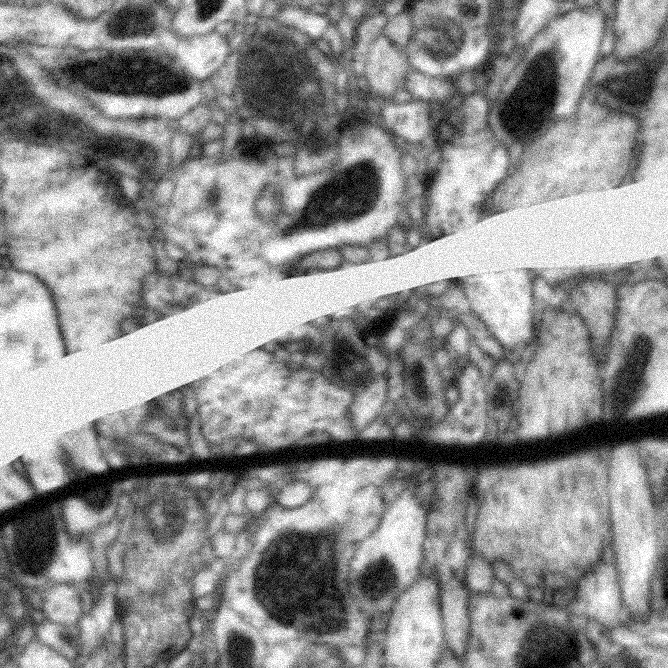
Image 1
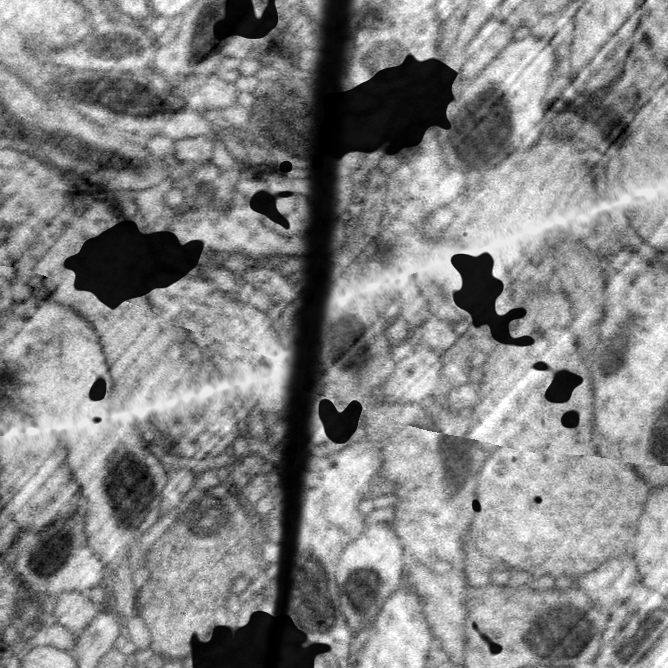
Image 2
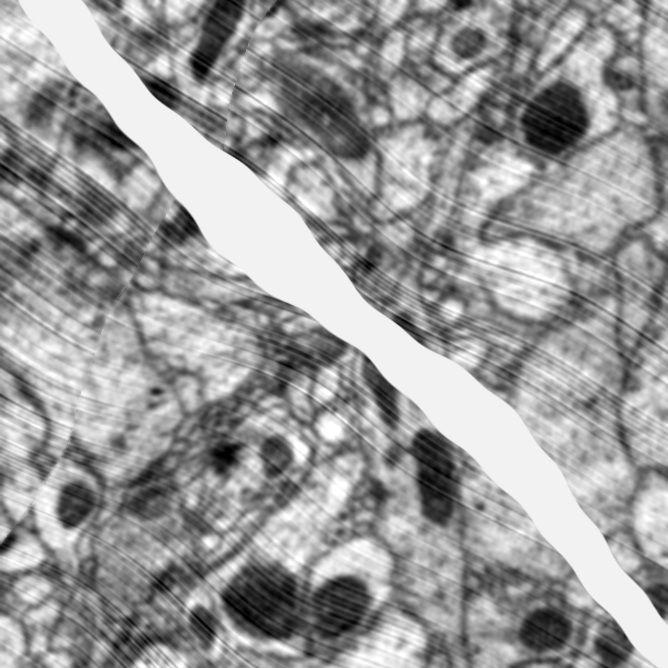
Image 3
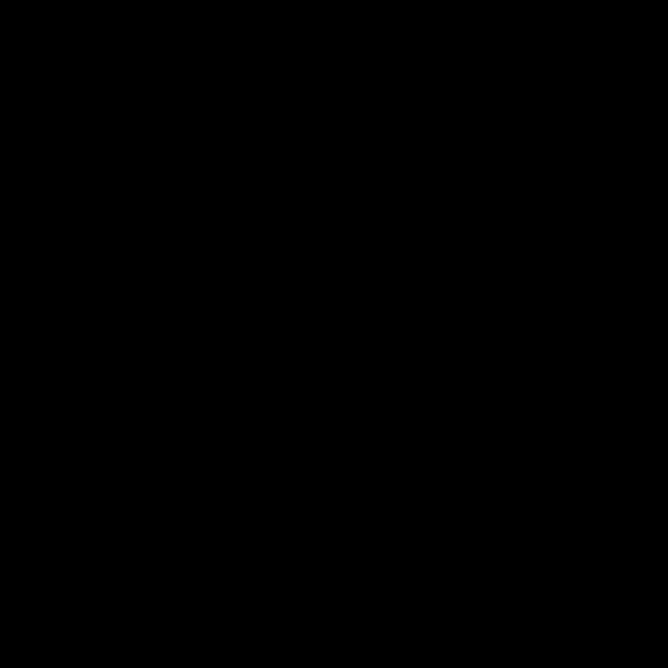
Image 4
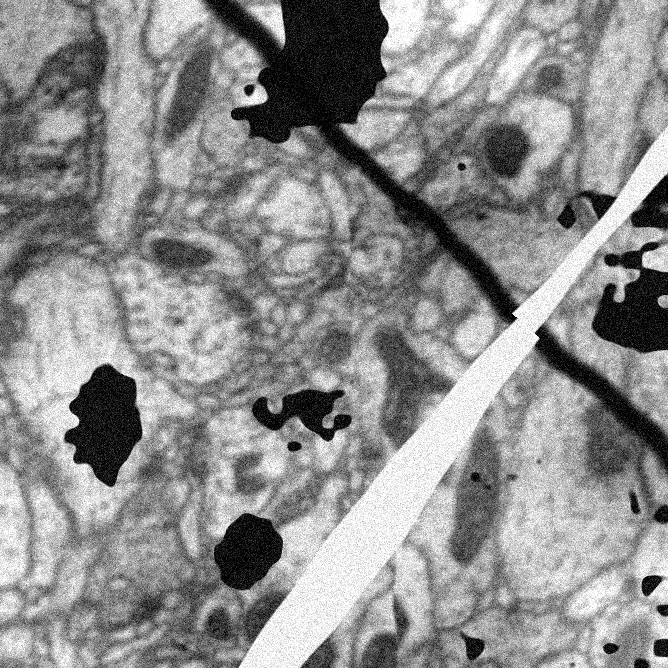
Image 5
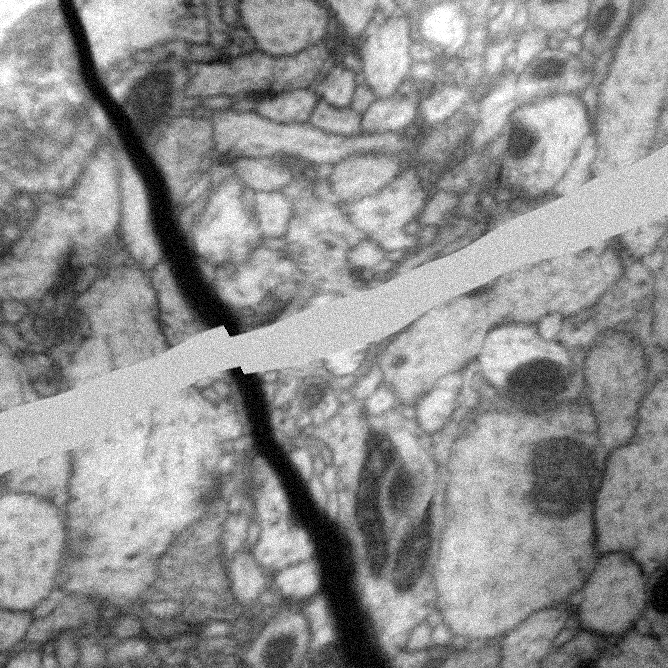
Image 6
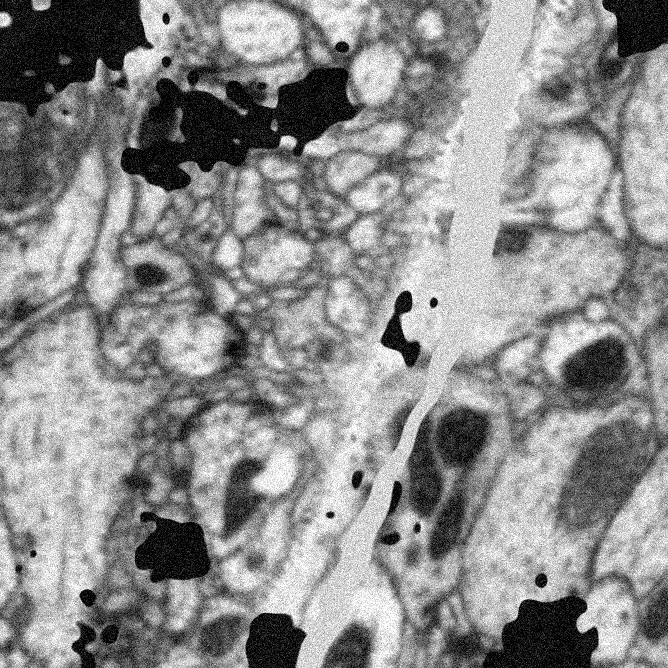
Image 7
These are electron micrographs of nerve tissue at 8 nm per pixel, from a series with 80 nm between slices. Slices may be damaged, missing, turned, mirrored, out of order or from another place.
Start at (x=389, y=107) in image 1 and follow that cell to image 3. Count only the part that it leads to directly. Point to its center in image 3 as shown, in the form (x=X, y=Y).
(x=448, y=111)

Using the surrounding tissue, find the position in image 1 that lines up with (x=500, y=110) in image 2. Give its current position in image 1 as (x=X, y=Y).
(x=542, y=92)

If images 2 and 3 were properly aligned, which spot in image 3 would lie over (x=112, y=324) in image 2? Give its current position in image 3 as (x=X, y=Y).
(x=53, y=375)

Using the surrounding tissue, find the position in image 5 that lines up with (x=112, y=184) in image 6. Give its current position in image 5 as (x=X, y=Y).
(x=91, y=195)

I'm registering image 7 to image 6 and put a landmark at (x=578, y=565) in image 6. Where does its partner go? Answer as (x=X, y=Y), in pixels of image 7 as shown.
(x=581, y=573)

